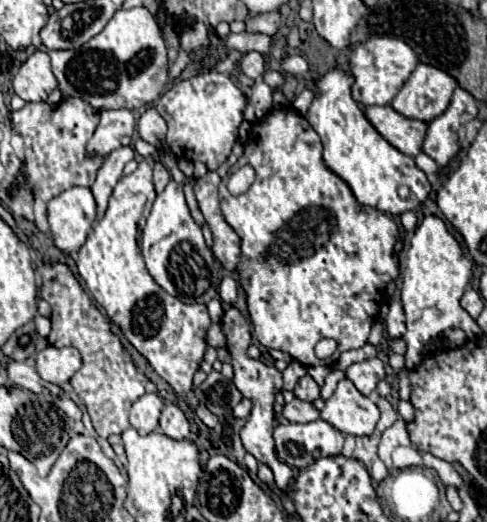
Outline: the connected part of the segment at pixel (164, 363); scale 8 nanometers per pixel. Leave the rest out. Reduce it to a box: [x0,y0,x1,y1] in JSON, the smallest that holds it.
[78,161,210,395]

